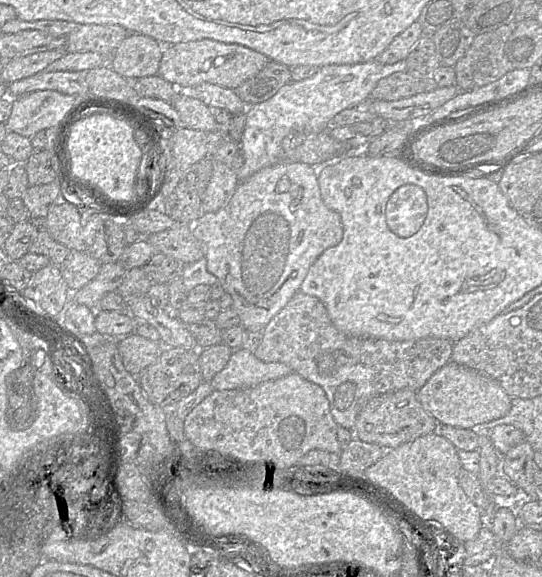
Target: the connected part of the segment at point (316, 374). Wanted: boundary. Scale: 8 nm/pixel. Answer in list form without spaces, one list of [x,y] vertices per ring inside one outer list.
[[[298,291],[263,328],[263,339],[253,353],[264,362],[284,363],[292,372],[321,386],[334,421],[339,426],[353,429],[358,414],[371,398],[403,389],[419,390],[439,368],[451,361],[453,346],[453,341],[437,337],[390,341],[346,335],[333,325],[326,307],[317,297]]]

